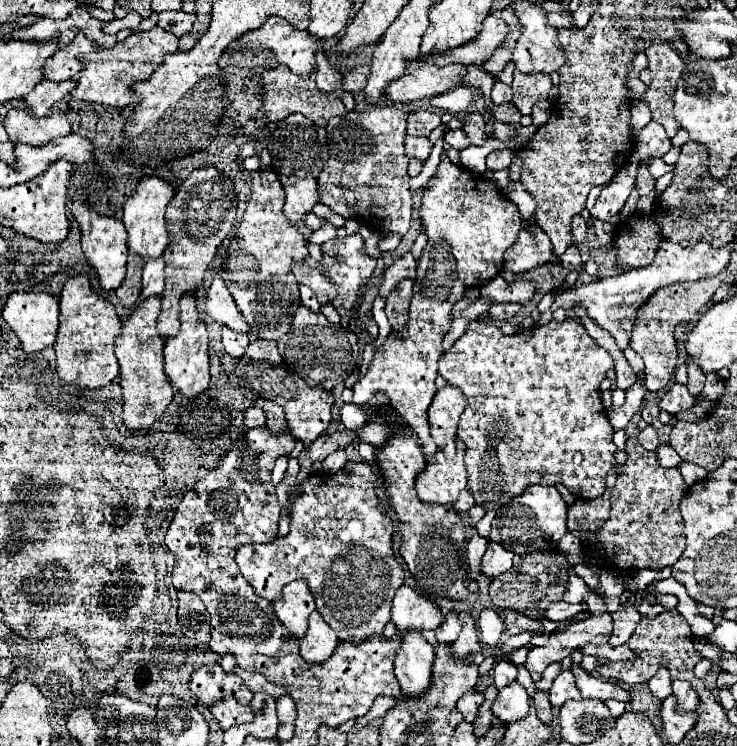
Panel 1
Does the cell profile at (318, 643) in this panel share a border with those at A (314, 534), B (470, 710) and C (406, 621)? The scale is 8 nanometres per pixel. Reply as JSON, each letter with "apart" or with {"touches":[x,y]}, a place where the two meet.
{"A":{"touches":[328,624]},"B":"apart","C":"apart"}

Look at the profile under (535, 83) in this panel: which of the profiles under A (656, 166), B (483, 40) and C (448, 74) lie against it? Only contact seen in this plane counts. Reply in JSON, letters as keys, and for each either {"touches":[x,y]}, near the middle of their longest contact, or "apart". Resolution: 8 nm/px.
{"A":"apart","B":"apart","C":"apart"}

